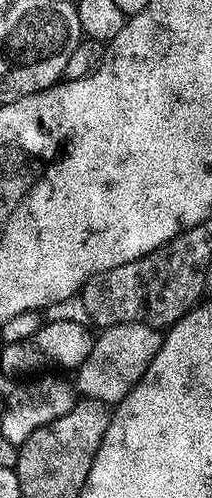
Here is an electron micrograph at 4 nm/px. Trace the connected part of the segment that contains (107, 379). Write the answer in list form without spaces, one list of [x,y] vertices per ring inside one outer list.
[[[124,323],[112,325],[103,330],[97,337],[86,363],[77,370],[77,390],[91,400],[107,405],[117,405],[144,377],[146,367],[161,349],[163,332],[152,325]]]

